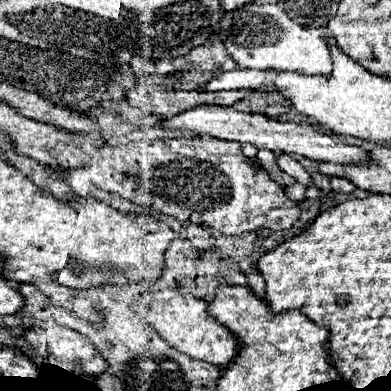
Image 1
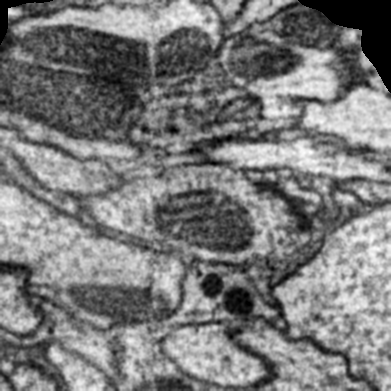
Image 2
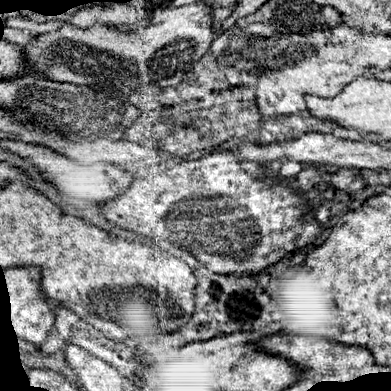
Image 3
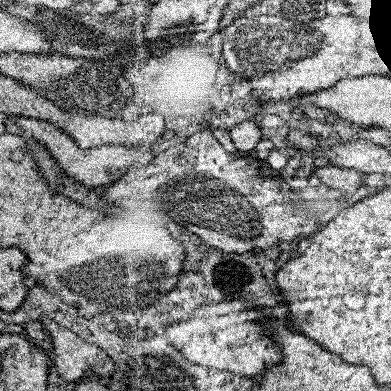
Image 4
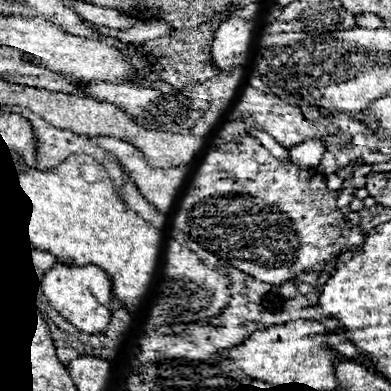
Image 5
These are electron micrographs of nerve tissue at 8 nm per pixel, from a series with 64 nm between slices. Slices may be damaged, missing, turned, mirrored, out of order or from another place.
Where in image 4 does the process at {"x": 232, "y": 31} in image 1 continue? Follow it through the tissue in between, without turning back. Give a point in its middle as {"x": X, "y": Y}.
{"x": 280, "y": 57}

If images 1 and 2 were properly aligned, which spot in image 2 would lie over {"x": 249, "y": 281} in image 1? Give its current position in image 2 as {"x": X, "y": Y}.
{"x": 261, "y": 307}

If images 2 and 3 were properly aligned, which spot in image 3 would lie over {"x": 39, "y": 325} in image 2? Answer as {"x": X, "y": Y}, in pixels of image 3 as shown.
{"x": 50, "y": 333}

